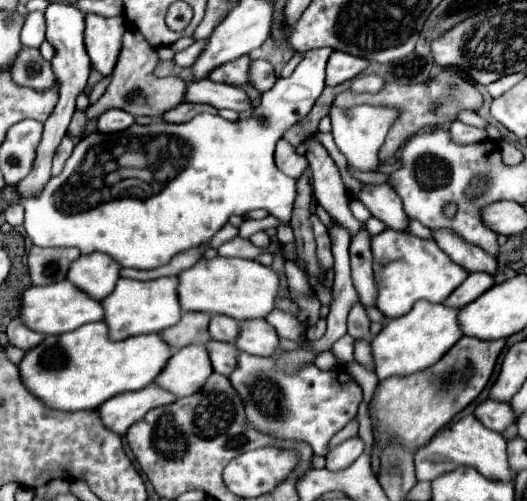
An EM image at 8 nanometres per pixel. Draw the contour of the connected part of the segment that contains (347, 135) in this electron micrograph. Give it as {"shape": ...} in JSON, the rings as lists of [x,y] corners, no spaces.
{"shape":[[[357,105],[355,109],[349,109],[349,111],[331,107],[329,115],[331,115],[331,123],[333,123],[333,139],[335,139],[335,145],[345,155],[347,165],[353,171],[377,171],[377,167],[379,167],[377,153],[379,153],[379,149],[381,149],[381,145],[385,141],[387,129],[391,127],[391,123],[397,117],[397,111],[395,109],[389,109],[389,107]]]}

